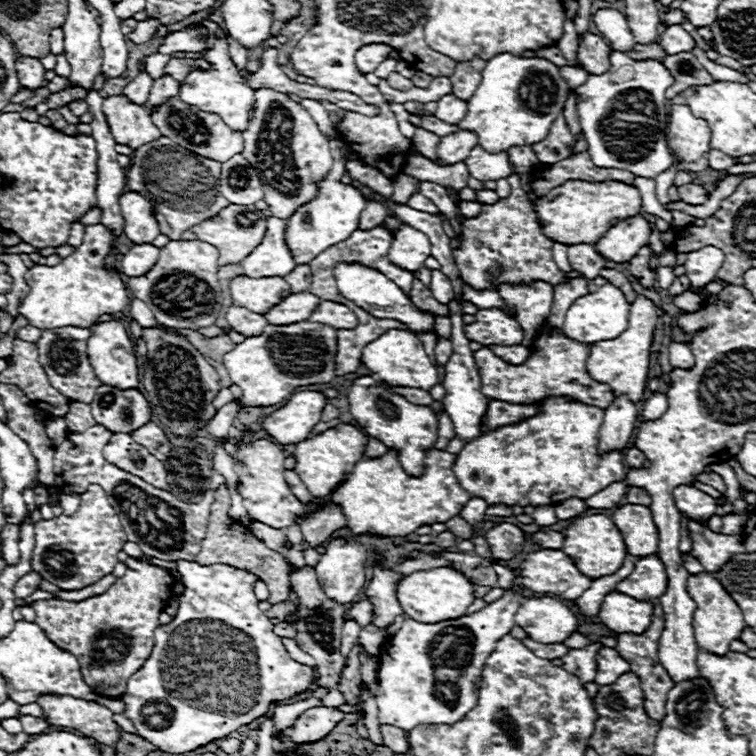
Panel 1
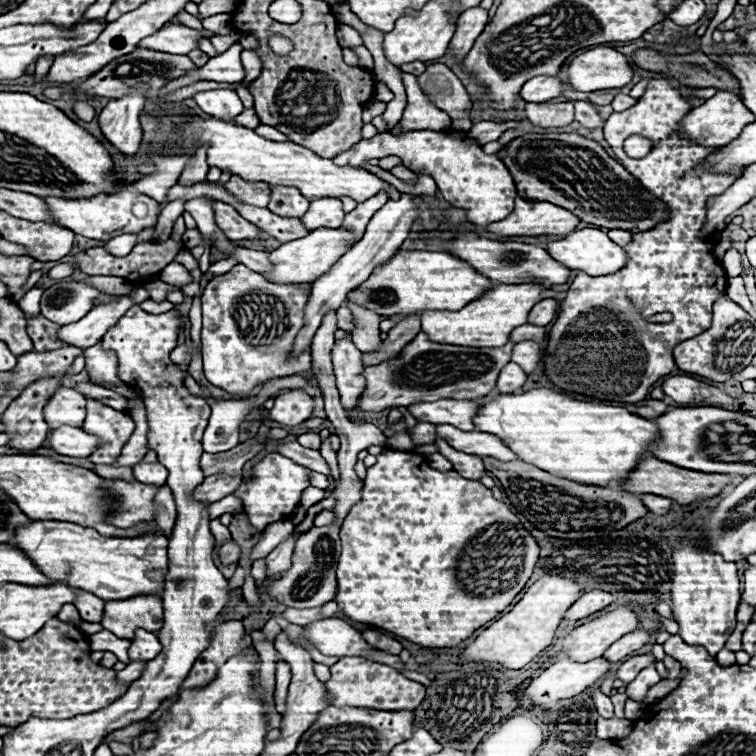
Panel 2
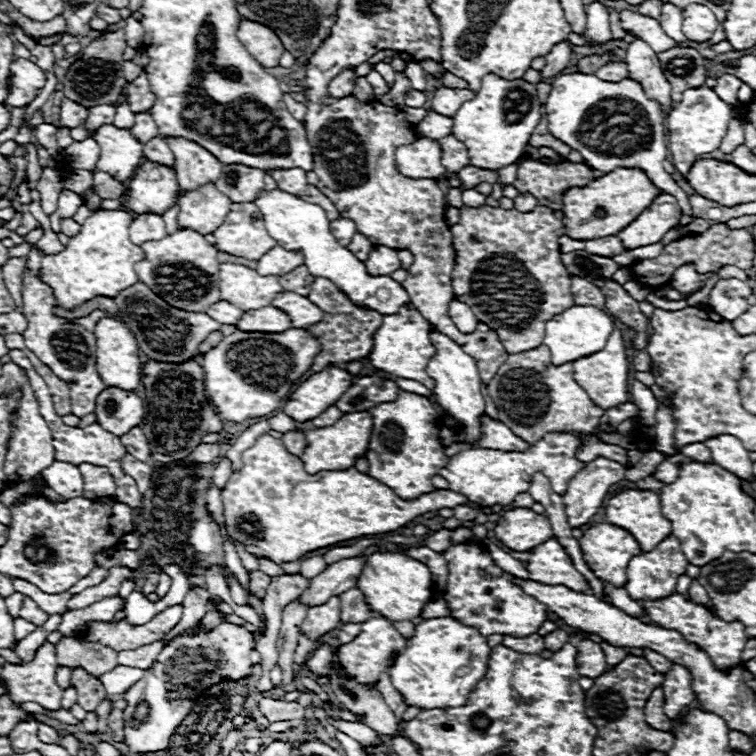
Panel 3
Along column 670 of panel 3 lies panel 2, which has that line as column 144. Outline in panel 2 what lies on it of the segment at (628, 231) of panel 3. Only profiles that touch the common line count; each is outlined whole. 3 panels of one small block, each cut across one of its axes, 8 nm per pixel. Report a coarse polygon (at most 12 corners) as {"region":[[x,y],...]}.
{"region":[[130,188],[44,198],[74,234],[110,240],[156,226],[158,202]]}

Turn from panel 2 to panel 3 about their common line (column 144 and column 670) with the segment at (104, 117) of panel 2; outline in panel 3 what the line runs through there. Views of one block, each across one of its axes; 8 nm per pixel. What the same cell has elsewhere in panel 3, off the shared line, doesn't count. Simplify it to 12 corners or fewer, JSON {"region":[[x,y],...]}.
{"region":[[640,38],[624,62],[664,110],[672,108],[670,82],[658,54]]}

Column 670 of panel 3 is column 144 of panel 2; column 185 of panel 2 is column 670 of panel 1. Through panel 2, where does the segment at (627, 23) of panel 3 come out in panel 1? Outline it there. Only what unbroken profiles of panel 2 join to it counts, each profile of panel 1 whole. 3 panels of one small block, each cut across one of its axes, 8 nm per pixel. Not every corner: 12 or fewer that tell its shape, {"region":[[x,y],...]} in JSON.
{"region":[[668,26],[660,36],[666,54],[692,52],[694,38],[680,26]]}

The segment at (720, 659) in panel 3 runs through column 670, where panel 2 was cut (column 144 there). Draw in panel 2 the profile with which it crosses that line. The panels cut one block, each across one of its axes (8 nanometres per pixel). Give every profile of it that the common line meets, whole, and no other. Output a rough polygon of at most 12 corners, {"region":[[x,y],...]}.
{"region":[[162,596],[108,600],[100,624],[126,640],[164,626]]}

